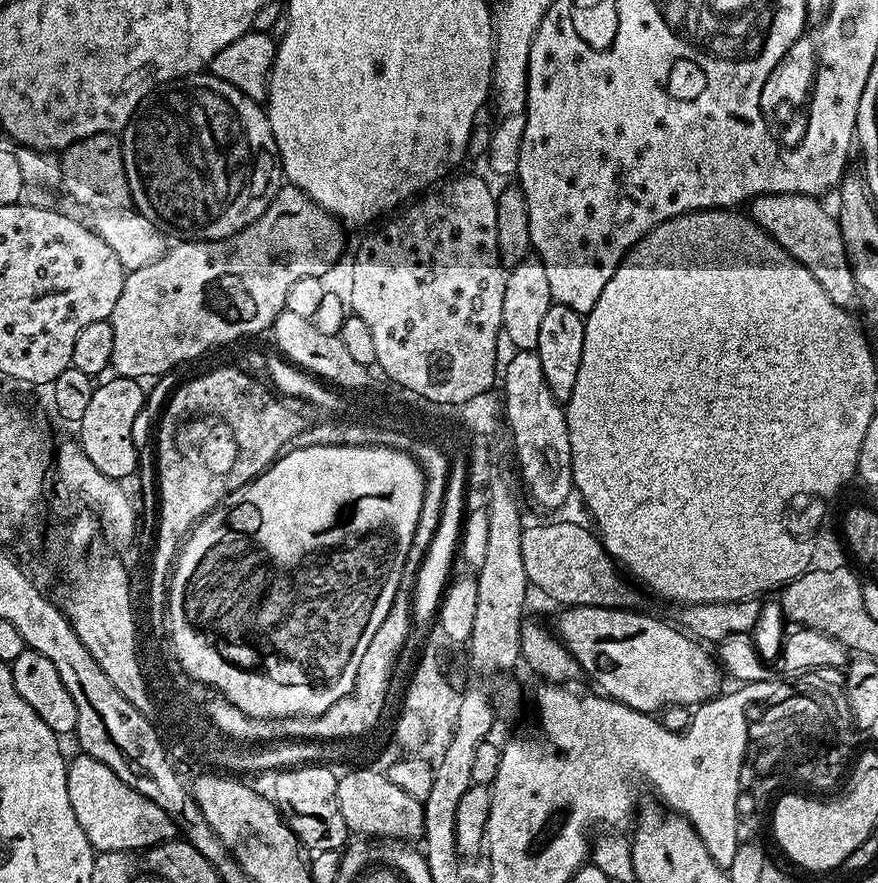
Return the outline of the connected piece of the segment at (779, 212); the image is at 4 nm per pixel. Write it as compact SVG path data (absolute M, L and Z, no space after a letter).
M770 193L753 196L746 208L746 215L757 224L776 245L797 260L818 282L826 294L840 307L851 307L852 300L858 296L854 274L848 265L846 250L842 242L842 230L835 215L820 205L814 196L802 193Z

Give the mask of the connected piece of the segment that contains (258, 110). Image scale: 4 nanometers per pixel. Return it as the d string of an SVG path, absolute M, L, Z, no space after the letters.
M193 74L182 76L178 80L171 80L169 84L162 84L155 92L140 104L132 121L122 132L122 147L124 149L124 165L126 166L126 178L130 186L130 194L135 211L150 221L161 234L167 234L172 238L183 238L185 241L193 240L224 240L227 236L234 236L241 232L247 224L252 224L270 206L270 202L276 197L276 191L282 187L282 169L280 158L276 151L276 140L270 130L265 109L257 101L248 96L232 84L227 84L219 76L211 74Z

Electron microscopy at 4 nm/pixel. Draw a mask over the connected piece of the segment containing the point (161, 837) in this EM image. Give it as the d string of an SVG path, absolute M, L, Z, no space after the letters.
M77 755L66 764L66 790L70 794L70 806L74 806L74 818L78 818L78 826L82 826L82 834L86 834L93 850L132 854L135 848L147 850L165 840L177 839L177 826L166 810L154 806L150 798L126 786L110 766L98 762L97 758Z

